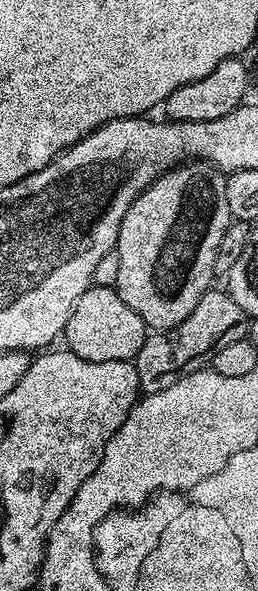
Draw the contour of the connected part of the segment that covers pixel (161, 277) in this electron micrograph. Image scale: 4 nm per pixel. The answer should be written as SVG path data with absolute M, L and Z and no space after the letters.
M189 160L155 179L134 200L131 208L127 208L127 216L123 216L121 227L117 229L115 249L119 254L119 276L115 289L127 308L139 312L146 327L154 331L169 330L187 320L187 316L195 312L195 304L199 304L201 297L214 285L215 256L231 221L225 180L226 175L216 166Z

